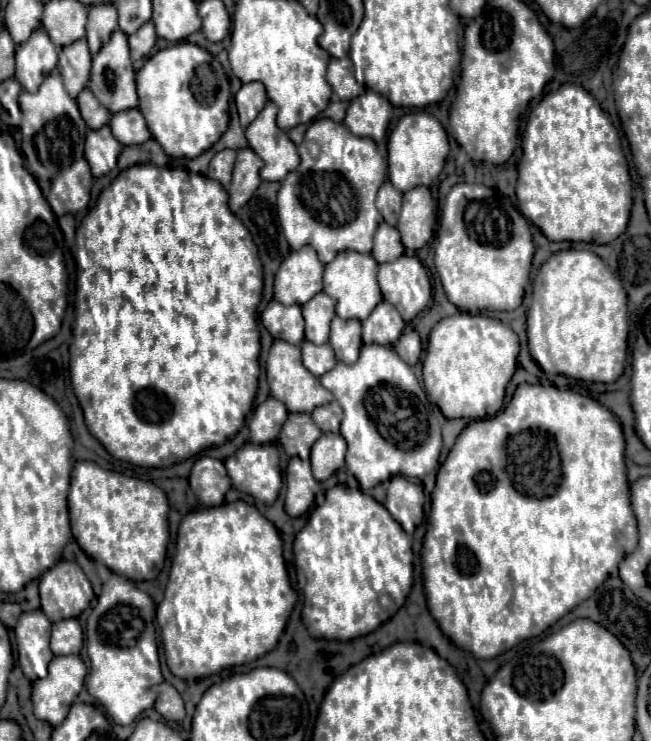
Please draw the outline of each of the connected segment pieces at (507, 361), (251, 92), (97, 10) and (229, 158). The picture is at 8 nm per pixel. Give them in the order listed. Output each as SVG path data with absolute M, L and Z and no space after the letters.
M457 313L457 315L445 317L429 333L427 353L423 361L425 391L431 397L431 401L439 405L441 413L449 419L493 417L501 409L505 387L517 369L517 353L519 353L519 339L513 333L513 329L507 327L505 323L485 315L471 315L471 313Z
M263 83L243 85L239 89L239 93L235 95L235 105L239 111L241 127L247 127L259 115L259 111L265 107L265 103L267 103L267 95L265 95Z
M91 5L89 21L87 21L87 41L91 55L99 51L103 43L107 43L111 31L117 29L117 11L113 5Z
M223 149L223 151L215 153L215 157L209 163L207 177L213 179L213 181L219 181L227 189L229 183L231 183L233 163L235 163L235 151L233 149Z

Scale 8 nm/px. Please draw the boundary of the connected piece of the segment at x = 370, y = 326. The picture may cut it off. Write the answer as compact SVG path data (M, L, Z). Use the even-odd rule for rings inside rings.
M381 301L363 321L363 343L393 345L399 339L403 327L405 323L395 307L391 307L387 301Z

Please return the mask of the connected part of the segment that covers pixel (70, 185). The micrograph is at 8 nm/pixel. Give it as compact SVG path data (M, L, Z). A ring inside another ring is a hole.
M85 158L73 163L54 177L46 196L53 212L60 217L87 209L91 199L93 176Z

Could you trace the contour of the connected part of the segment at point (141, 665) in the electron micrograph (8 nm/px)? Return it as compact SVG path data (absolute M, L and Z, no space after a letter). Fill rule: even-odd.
M111 575L103 583L103 593L85 625L90 659L85 687L117 725L131 725L139 713L153 707L157 699L153 687L163 681L153 613L155 603L147 593L137 589L133 581L123 579L121 575Z

